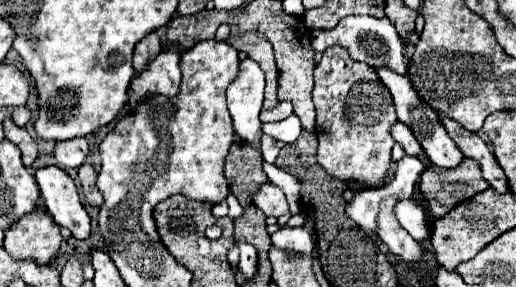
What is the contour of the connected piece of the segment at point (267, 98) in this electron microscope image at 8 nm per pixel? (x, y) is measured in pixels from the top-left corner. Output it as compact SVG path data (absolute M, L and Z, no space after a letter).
M246 32L244 36L228 36L226 42L234 46L236 50L244 50L248 54L248 58L256 60L262 70L266 72L266 94L264 94L264 108L272 110L278 106L278 70L274 64L274 52L272 52L272 44L254 32Z

